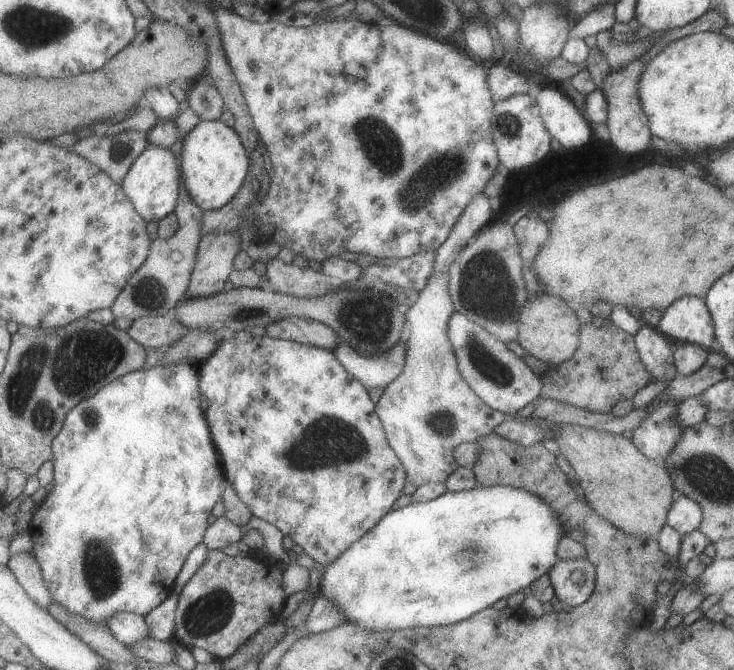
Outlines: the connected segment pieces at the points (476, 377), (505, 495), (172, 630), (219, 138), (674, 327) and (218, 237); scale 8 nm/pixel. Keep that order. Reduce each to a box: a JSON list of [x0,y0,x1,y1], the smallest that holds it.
[[449,310,543,416],[319,485,567,631],[145,595,180,641],[181,121,251,211],[655,295,717,350],[188,232,243,298]]

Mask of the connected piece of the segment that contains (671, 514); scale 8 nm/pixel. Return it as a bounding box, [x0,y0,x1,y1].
[666,495,702,536]

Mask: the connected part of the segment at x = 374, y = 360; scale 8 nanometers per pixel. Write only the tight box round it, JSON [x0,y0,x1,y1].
[333,337,406,390]

